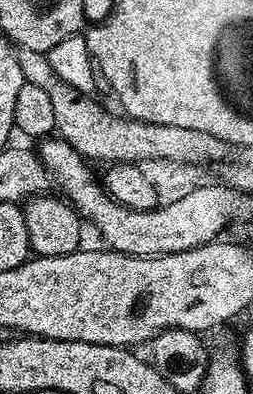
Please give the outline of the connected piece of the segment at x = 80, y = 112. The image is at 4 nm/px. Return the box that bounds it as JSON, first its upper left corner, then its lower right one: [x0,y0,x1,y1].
[18,49,228,166]

